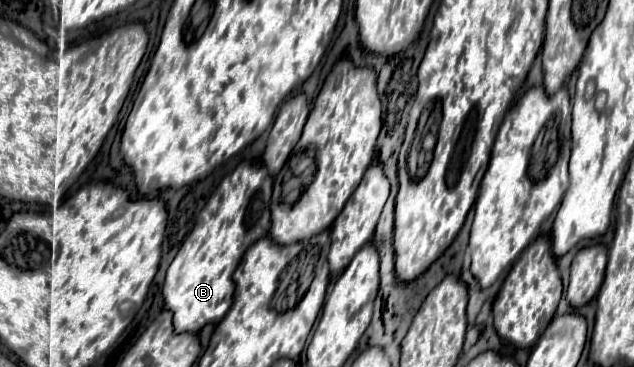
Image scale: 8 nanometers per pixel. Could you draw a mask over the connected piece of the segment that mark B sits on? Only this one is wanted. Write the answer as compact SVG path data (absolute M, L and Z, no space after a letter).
M242 163L220 182L200 212L200 220L196 221L192 232L182 242L176 258L166 270L164 280L164 304L170 312L174 312L174 330L176 332L200 332L200 328L208 322L220 322L224 314L230 310L234 296L234 268L242 258L242 252L254 240L268 234L270 228L270 196L272 196L272 178L262 164Z

